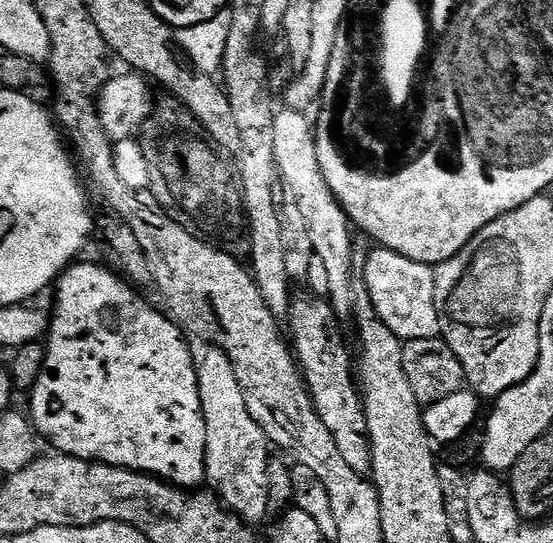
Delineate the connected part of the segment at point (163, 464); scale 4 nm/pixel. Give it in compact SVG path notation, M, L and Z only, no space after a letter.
M75 261L66 267L57 279L58 291L54 294L54 315L48 318L48 329L44 339L46 355L40 376L34 389L29 391L29 417L34 423L35 430L43 439L51 442L53 449L60 454L71 454L73 458L83 458L86 462L103 462L109 466L119 466L125 470L138 470L141 474L153 474L187 492L201 487L206 482L206 425L200 404L198 377L194 371L194 356L191 347L186 347L187 339L183 331L174 325L173 321L161 309L149 306L141 298L139 291L131 286L125 278L119 278L113 270L105 265L97 266L94 262Z

